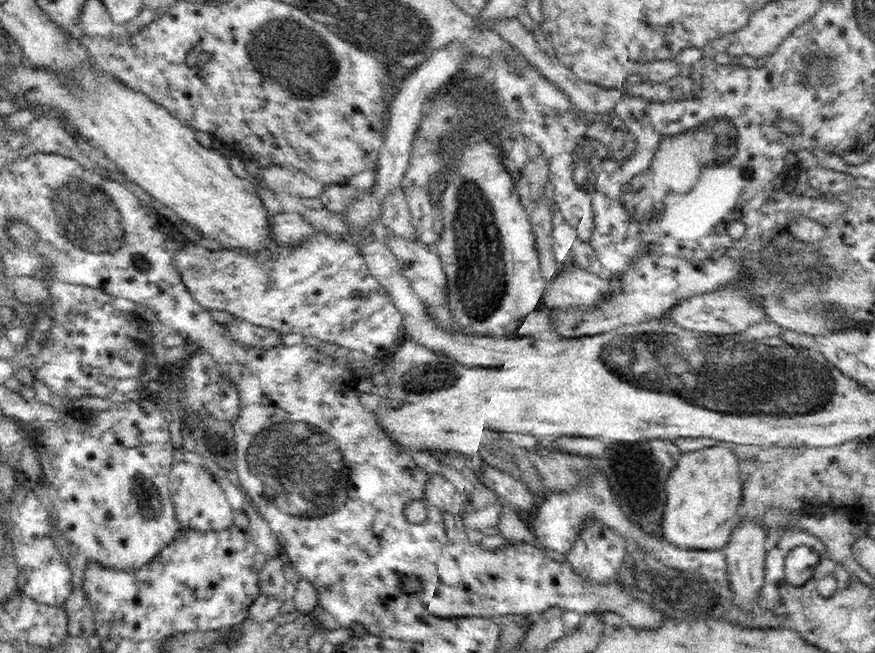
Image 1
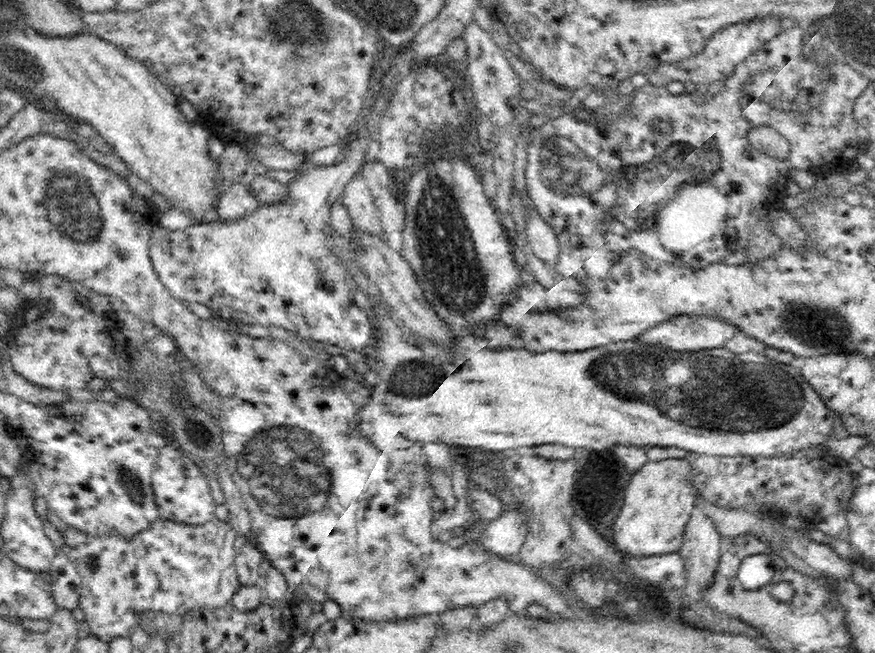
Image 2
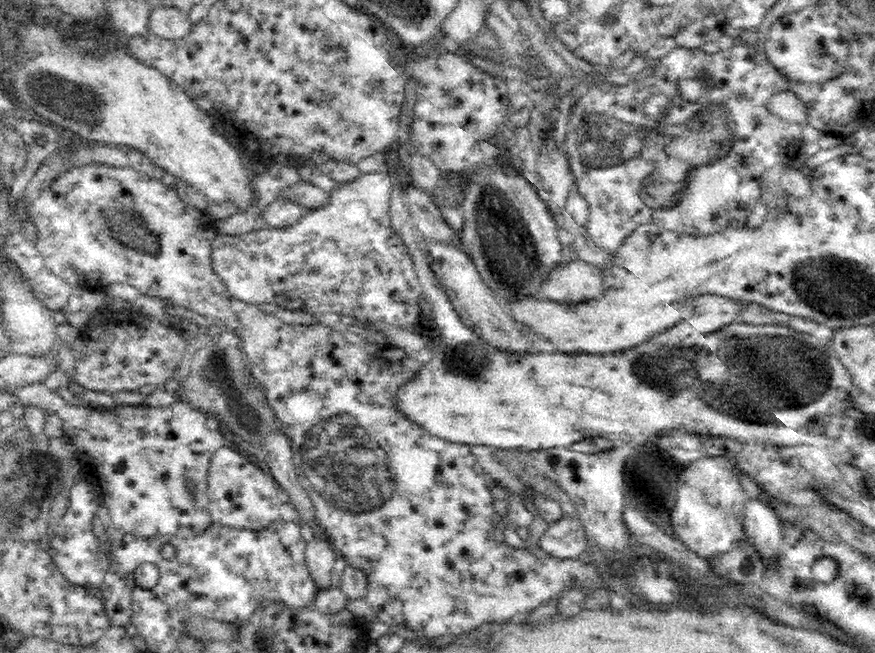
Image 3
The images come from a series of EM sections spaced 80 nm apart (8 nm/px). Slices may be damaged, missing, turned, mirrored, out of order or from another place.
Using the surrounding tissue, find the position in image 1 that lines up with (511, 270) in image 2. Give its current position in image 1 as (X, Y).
(536, 273)

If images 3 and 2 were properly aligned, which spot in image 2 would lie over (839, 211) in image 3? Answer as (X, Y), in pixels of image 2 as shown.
(822, 250)

